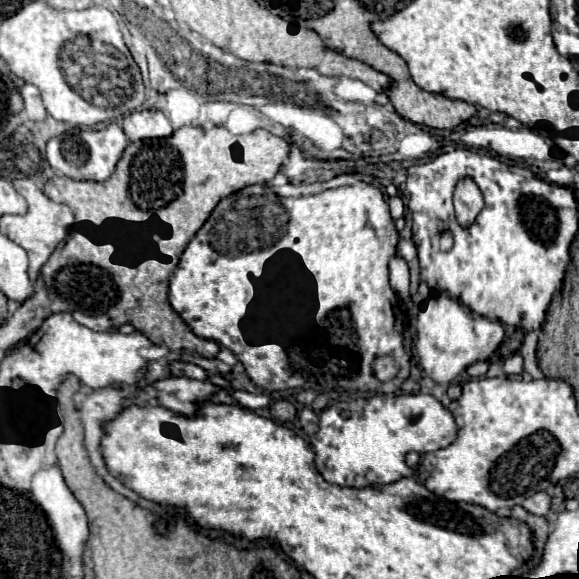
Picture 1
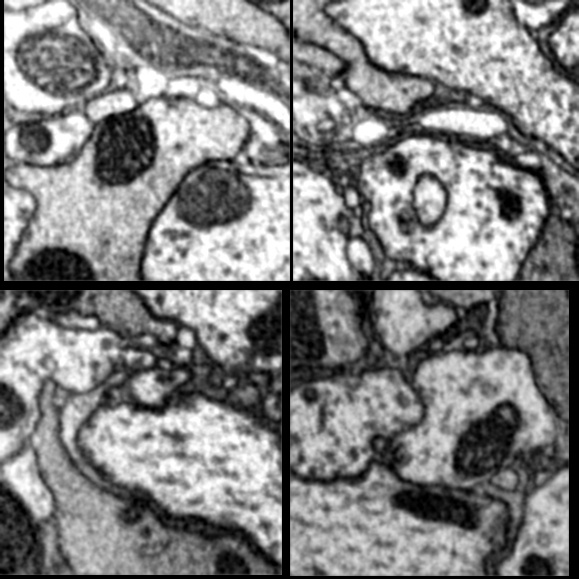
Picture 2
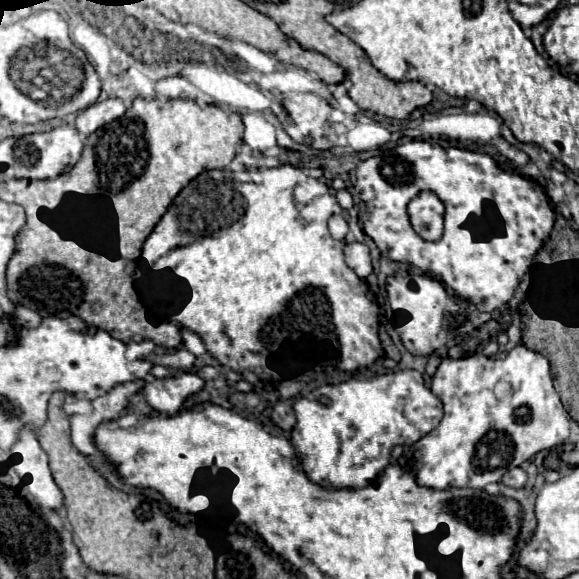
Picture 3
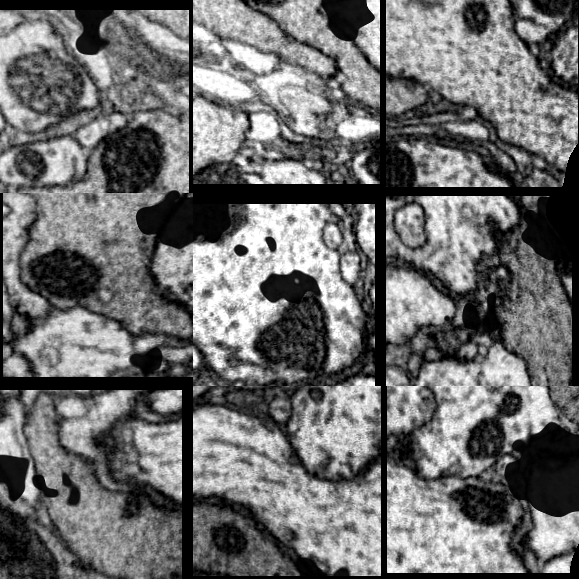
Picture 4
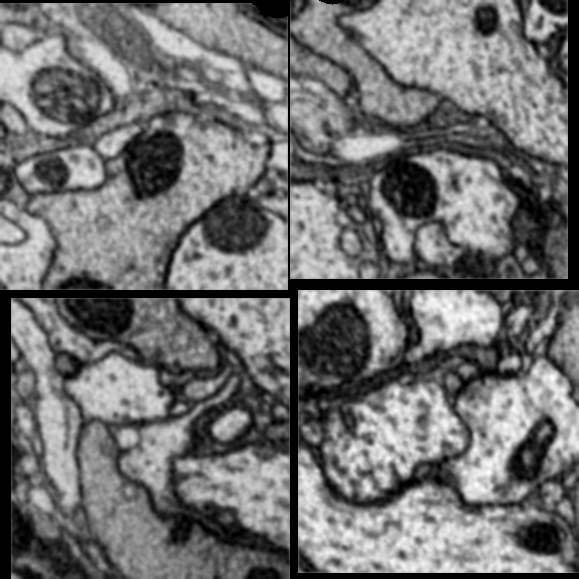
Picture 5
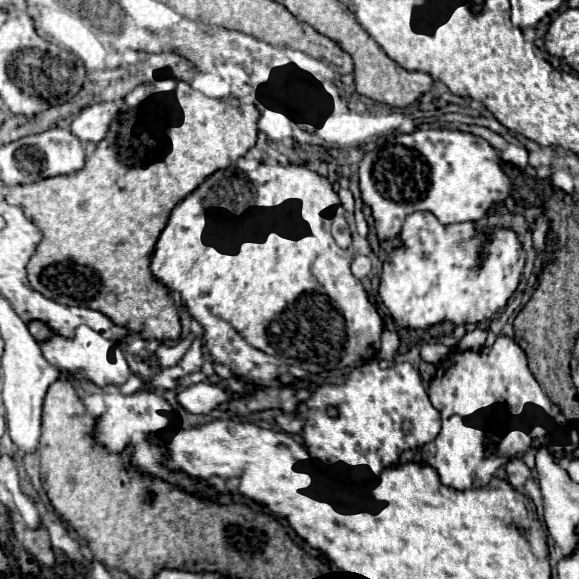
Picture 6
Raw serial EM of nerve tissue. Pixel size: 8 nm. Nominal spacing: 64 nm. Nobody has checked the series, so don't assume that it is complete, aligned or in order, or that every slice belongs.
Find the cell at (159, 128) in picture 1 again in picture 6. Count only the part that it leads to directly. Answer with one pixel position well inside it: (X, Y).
(91, 125)

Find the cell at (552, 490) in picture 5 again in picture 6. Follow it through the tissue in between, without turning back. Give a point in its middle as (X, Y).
(517, 471)

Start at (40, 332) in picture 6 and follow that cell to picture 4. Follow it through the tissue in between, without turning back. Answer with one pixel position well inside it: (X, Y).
(19, 326)

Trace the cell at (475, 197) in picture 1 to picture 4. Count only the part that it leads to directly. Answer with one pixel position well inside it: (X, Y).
(408, 222)

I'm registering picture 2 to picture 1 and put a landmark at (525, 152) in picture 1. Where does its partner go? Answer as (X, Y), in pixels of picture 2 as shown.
(488, 135)

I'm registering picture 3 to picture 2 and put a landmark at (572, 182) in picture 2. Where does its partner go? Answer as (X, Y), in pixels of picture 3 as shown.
(575, 193)

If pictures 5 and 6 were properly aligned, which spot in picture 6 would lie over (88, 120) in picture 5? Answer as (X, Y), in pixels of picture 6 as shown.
(66, 100)

